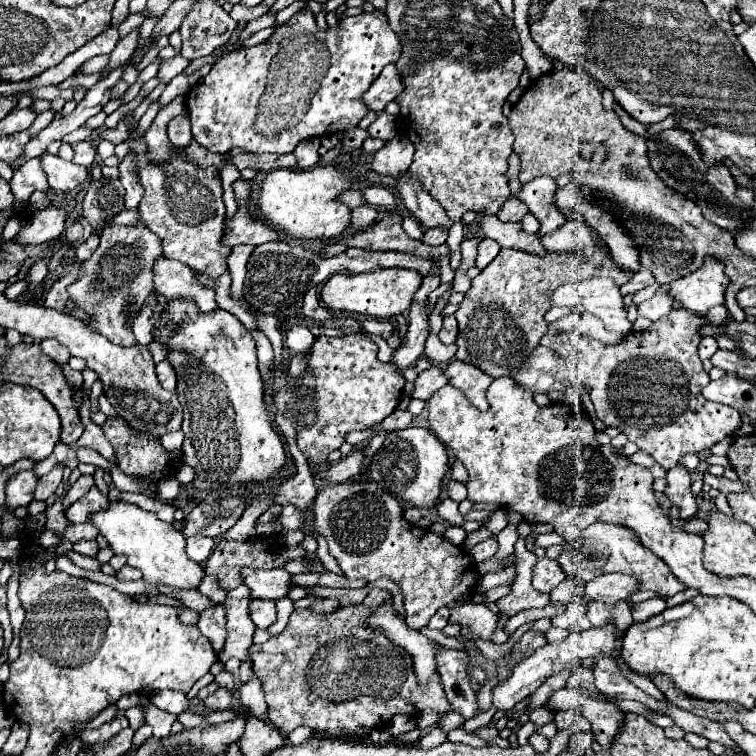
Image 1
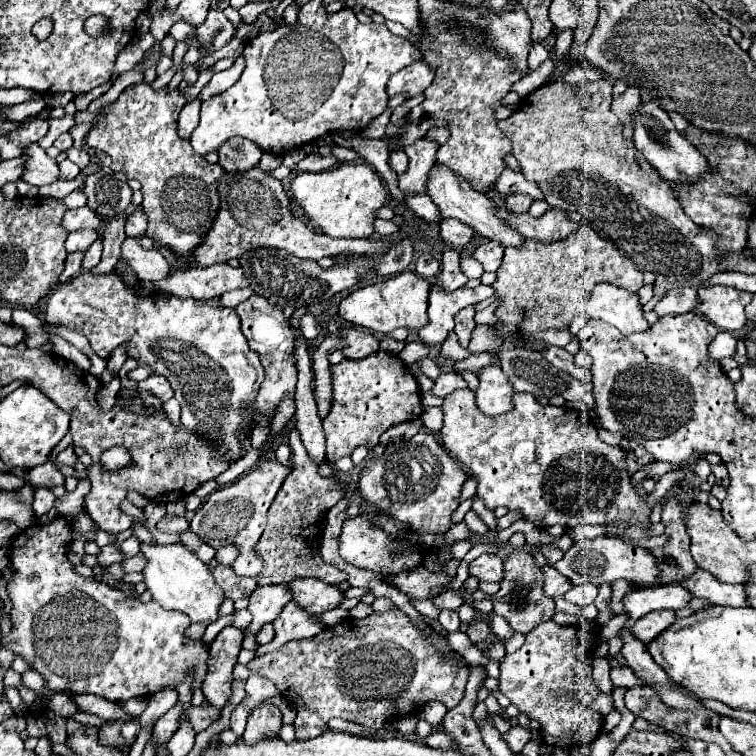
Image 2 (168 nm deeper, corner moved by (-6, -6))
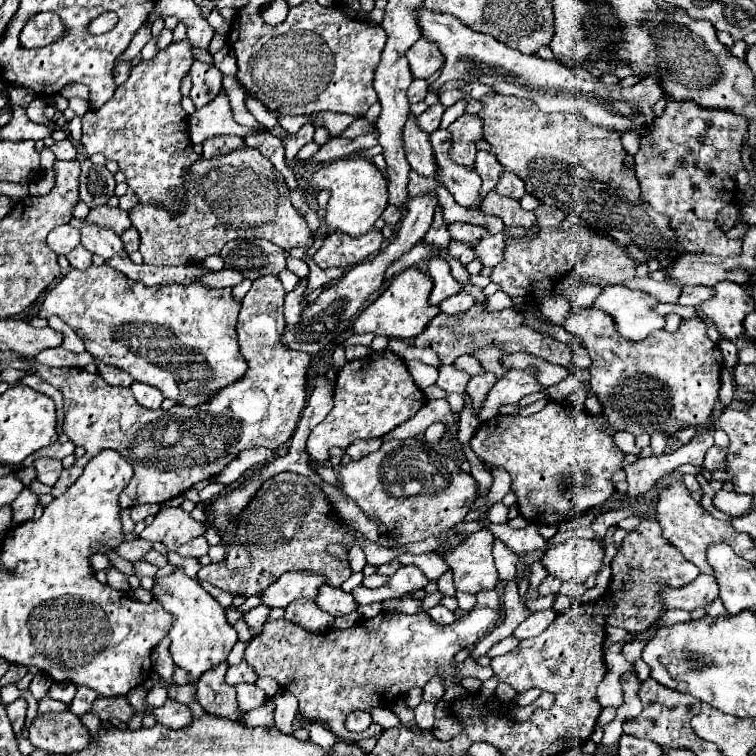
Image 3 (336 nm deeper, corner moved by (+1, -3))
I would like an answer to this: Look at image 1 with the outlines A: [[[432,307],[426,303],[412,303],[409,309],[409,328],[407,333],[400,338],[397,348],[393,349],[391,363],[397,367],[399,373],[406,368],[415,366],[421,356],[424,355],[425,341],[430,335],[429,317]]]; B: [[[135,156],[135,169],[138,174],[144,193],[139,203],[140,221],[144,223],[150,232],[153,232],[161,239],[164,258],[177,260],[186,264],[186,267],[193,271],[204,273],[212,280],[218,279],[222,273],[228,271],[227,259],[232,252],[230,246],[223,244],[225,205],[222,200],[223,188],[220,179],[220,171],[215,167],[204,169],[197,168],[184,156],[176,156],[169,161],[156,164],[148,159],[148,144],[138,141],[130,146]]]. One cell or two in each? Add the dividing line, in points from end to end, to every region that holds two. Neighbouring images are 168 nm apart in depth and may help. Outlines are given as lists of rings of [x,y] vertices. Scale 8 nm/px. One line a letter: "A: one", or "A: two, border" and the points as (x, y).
A: one
B: one

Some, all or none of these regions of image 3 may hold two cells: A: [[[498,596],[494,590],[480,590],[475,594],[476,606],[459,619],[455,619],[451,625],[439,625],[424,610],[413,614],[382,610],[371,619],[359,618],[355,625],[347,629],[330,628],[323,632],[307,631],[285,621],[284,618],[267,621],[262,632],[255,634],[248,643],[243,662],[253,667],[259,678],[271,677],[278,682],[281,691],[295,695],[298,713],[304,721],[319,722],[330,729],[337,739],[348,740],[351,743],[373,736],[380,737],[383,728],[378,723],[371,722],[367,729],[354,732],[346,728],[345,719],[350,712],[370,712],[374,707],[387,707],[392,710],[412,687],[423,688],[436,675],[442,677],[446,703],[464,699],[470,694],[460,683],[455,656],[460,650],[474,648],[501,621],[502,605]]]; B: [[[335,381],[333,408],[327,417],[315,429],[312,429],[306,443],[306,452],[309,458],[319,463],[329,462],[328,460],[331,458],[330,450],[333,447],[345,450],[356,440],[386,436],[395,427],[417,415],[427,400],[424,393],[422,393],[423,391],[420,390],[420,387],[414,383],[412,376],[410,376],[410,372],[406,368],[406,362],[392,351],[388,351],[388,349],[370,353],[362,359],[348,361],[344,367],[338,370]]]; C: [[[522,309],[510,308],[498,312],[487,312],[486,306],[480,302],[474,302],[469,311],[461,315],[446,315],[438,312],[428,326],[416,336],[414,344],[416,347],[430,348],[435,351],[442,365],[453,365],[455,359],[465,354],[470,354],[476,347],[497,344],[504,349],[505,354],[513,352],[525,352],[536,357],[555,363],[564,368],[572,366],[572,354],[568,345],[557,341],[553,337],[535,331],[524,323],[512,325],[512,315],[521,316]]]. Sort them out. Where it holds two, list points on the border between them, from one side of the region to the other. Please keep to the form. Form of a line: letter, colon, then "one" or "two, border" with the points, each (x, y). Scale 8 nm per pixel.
A: one
B: one
C: one

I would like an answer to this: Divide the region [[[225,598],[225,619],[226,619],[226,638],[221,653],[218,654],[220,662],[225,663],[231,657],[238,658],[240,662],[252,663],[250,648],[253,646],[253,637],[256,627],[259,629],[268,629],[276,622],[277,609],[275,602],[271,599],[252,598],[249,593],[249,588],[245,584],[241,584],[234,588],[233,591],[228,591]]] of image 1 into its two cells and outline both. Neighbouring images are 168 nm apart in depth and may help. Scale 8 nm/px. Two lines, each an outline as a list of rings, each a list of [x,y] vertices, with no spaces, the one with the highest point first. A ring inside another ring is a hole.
[[[242,583],[233,591],[228,591],[226,597],[222,604],[226,612],[226,638],[218,659],[225,663],[231,657],[235,657],[240,662],[252,663],[250,648],[254,644],[256,627],[249,611],[250,599],[252,599],[249,588]]]
[[[250,599],[249,611],[255,627],[268,629],[276,622],[277,609],[275,605],[275,602],[271,599]]]

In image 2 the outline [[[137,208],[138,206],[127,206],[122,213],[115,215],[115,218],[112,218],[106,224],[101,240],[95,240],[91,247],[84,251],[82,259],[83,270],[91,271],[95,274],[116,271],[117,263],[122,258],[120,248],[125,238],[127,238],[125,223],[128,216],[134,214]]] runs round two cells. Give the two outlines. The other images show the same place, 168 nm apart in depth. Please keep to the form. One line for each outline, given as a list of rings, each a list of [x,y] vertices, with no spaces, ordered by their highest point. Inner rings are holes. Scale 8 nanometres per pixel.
[[[129,205],[122,213],[115,215],[109,221],[105,230],[103,230],[102,241],[102,258],[98,266],[91,269],[92,273],[104,274],[116,271],[117,263],[119,262],[121,256],[121,246],[122,243],[127,238],[125,233],[125,223],[128,216],[134,214],[137,211],[138,206]]]
[[[100,239],[95,240],[91,247],[84,251],[82,259],[83,270],[91,271],[92,268],[98,266],[102,258],[102,241]]]

